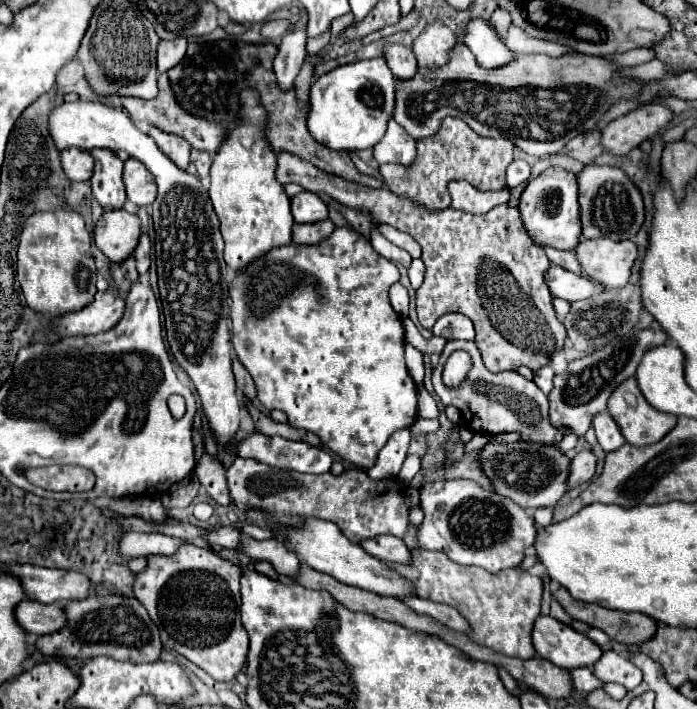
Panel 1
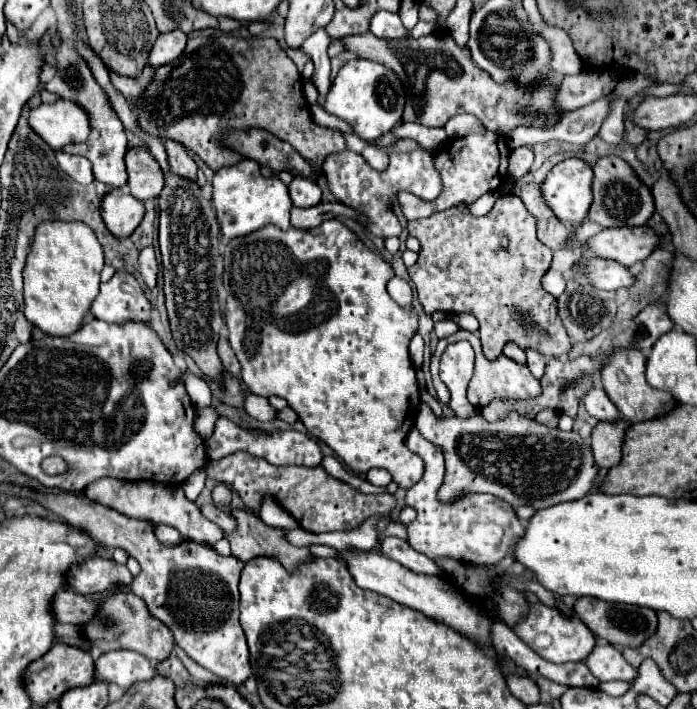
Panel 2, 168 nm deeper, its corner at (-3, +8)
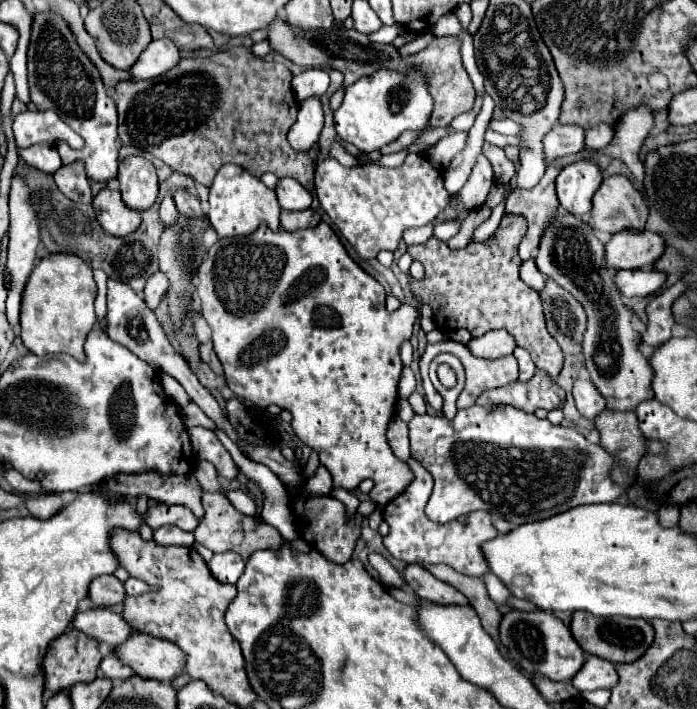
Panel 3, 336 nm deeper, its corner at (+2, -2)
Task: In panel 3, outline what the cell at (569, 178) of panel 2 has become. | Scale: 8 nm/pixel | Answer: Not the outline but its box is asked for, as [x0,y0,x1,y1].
[557,160,603,216]

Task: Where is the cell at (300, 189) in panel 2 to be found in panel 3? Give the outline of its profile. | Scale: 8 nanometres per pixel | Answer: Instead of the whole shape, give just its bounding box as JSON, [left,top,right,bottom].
[275,178,311,210]

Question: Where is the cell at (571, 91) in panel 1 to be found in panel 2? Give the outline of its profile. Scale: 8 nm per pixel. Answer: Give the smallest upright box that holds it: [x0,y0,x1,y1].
[344,32,562,134]

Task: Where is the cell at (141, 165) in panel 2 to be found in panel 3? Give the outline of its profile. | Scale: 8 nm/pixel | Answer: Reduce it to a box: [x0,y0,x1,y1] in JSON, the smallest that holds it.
[119,156,159,210]

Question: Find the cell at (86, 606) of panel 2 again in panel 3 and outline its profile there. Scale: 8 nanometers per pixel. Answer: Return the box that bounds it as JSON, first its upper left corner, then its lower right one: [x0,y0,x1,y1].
[73,608,135,646]

